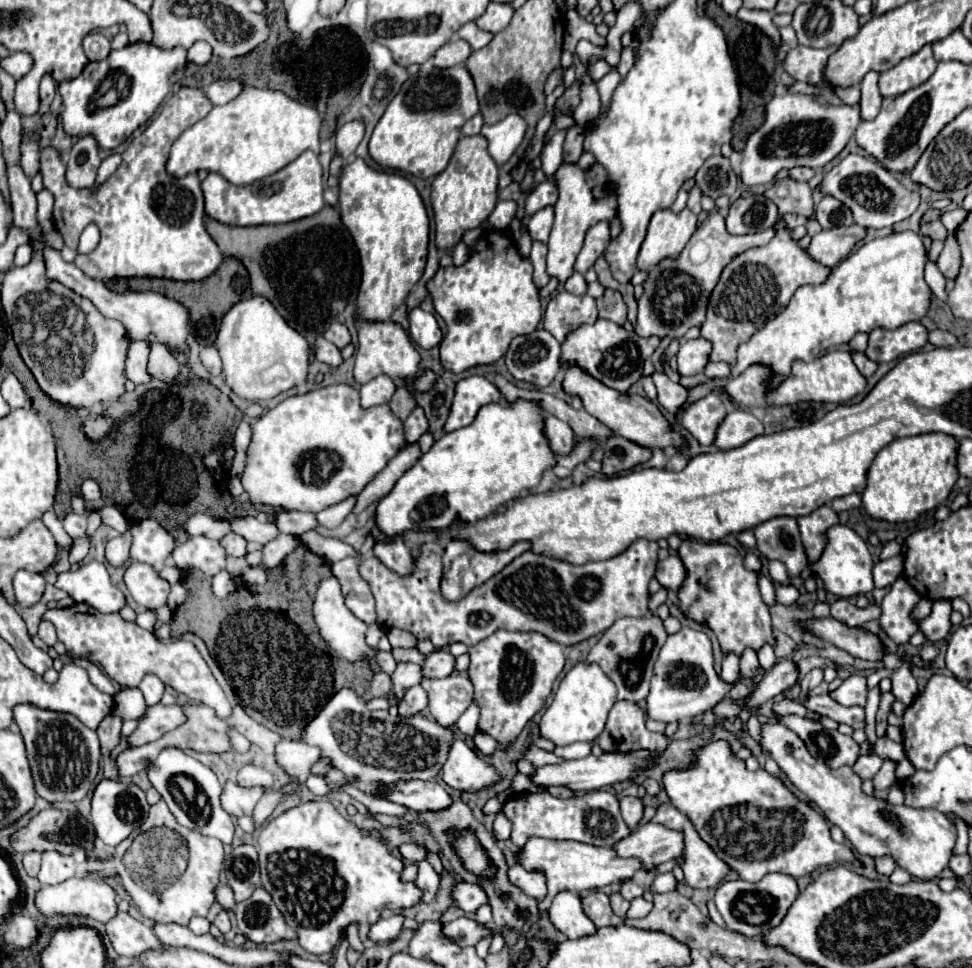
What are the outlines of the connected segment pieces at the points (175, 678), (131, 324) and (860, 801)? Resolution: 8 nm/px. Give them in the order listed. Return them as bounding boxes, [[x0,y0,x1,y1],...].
[[46,604,230,718],[42,246,190,348],[762,724,956,880]]

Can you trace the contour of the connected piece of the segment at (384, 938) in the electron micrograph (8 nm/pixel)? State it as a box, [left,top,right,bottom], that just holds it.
[368,914,404,942]

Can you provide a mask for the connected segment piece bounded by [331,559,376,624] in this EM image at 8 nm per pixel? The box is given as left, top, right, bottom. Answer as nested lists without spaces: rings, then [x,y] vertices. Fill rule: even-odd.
[[[344,559],[331,565],[332,575],[339,581],[348,608],[366,624],[376,622],[374,600],[368,584],[358,574],[355,559]]]

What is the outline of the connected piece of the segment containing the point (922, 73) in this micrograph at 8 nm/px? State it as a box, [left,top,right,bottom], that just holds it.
[880,44,936,96]

